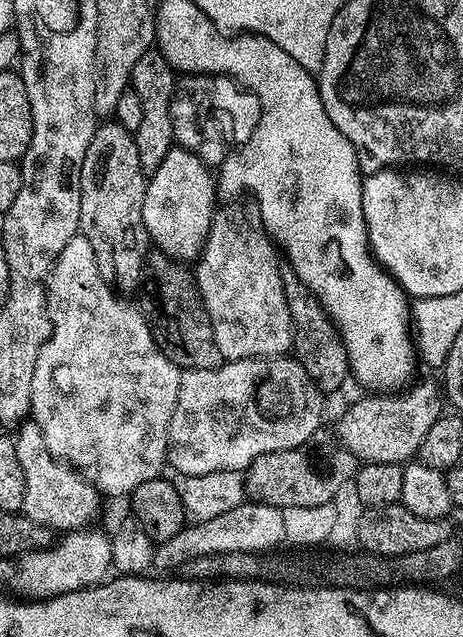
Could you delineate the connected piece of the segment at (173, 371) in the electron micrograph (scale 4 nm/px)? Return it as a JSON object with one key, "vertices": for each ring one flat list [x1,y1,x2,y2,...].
{"vertices":[[77,233,70,241,66,241,62,251,58,253,56,263,52,266,52,272,48,275,47,288,48,316,52,322,52,336,42,345,38,353,38,365,34,369,34,386,30,388,31,422,36,423,38,429,42,429,42,437,46,437,46,449,50,449,50,453,54,453,54,457,58,457,63,463,75,467,100,492,101,496,131,496,132,491,138,489,138,485,142,485,142,481,161,478,165,470,168,457,168,426,170,417,174,413,174,405,178,401,181,368,164,356,162,349,154,341,145,312,139,306,136,308,128,300,131,298,117,293,105,275,100,272,98,257,94,257,94,249,83,233]]}

